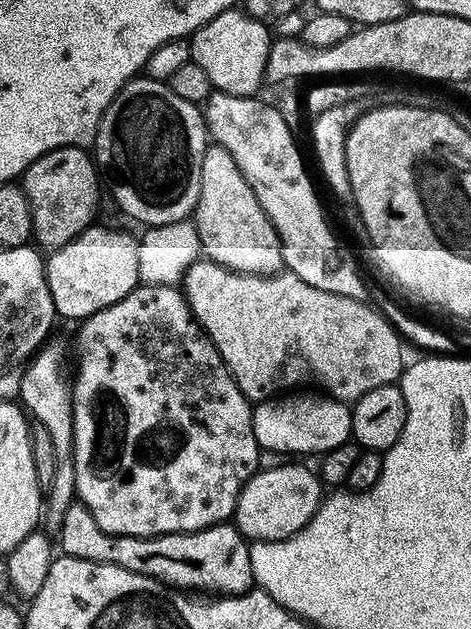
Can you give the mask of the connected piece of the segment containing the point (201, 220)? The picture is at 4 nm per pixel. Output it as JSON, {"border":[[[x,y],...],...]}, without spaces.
{"border":[[[212,143],[207,149],[201,166],[201,194],[193,213],[193,223],[199,235],[199,247],[202,255],[208,260],[223,264],[234,272],[248,272],[254,276],[273,276],[284,267],[283,243],[271,219],[265,214],[261,202],[257,202],[257,194],[249,186],[249,182],[241,174],[233,154],[220,144]]]}

